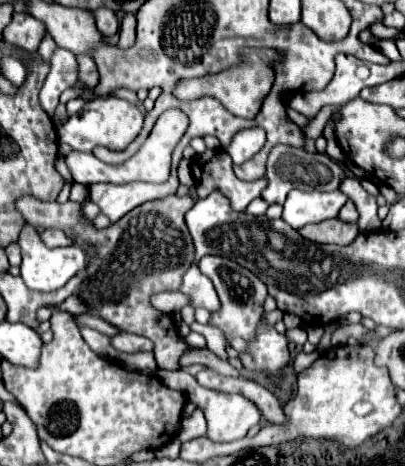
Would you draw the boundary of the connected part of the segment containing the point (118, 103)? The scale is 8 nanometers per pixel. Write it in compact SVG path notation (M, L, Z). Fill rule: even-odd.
M96 96L84 104L80 114L70 116L68 122L58 128L58 140L70 144L78 152L92 152L96 146L104 146L108 150L124 150L138 136L142 122L144 118L140 110L130 102L116 96L108 98Z

